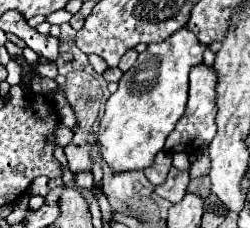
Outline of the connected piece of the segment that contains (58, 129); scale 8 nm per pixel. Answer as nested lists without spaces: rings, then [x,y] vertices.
[[[57,122],[53,134],[55,134],[55,144],[59,144],[59,146],[67,146],[71,142],[71,130],[67,126],[63,126],[61,122]]]

